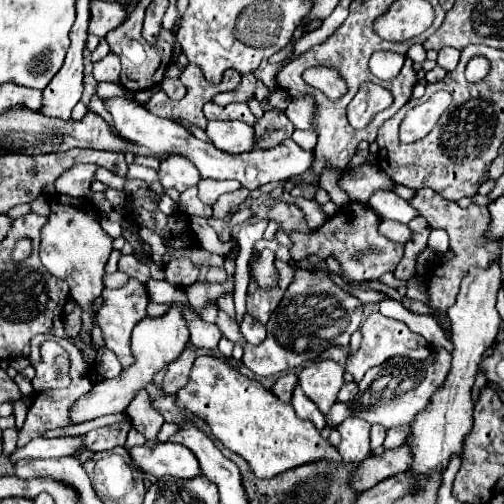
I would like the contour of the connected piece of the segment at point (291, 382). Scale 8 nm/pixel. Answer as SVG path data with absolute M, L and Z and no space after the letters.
M287 373L287 375L283 375L283 377L275 383L273 393L275 393L281 401L291 403L291 391L295 389L295 383L299 383L297 375L295 375L295 373Z

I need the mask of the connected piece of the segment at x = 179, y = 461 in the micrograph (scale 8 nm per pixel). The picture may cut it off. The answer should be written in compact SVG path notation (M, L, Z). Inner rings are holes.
M161 443L153 449L141 445L133 447L131 457L135 465L157 479L163 475L173 475L179 479L191 479L199 475L199 463L191 451L179 443Z

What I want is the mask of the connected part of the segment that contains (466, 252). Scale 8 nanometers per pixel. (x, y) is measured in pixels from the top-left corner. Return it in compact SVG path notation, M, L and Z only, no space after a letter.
M431 189L415 191L415 195L409 199L409 203L419 211L421 217L427 219L431 229L443 229L449 235L449 247L453 251L453 257L443 265L431 267L431 271L425 273L427 307L431 311L447 313L447 307L451 307L451 303L455 303L455 295L459 293L463 275L467 275L467 271L471 267L491 267L491 263L495 263L495 259L499 259L501 239L497 239L497 241L485 239L485 233L487 233L489 223L491 223L491 215L489 215L489 209L483 205L471 203L467 209L461 209L455 201L447 201Z

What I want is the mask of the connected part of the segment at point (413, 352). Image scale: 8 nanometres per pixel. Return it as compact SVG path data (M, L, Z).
M381 313L369 315L365 319L365 323L361 325L361 333L363 333L363 341L361 341L359 351L345 361L345 367L353 375L355 383L359 383L359 379L363 379L363 373L367 369L371 369L375 365L381 365L395 355L403 355L403 357L409 357L409 359L427 359L429 353L431 353L431 345L421 335L413 333L403 321L383 317Z

